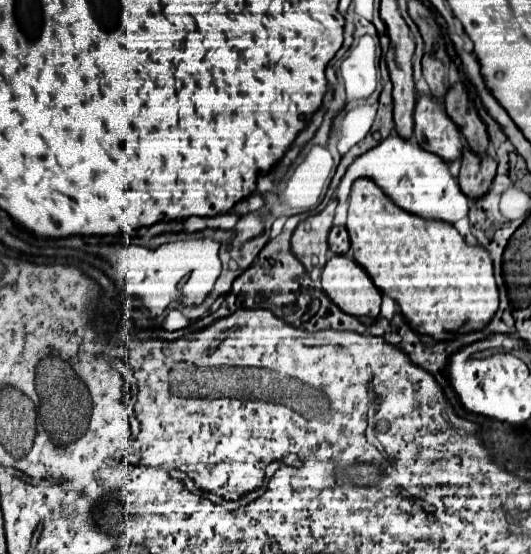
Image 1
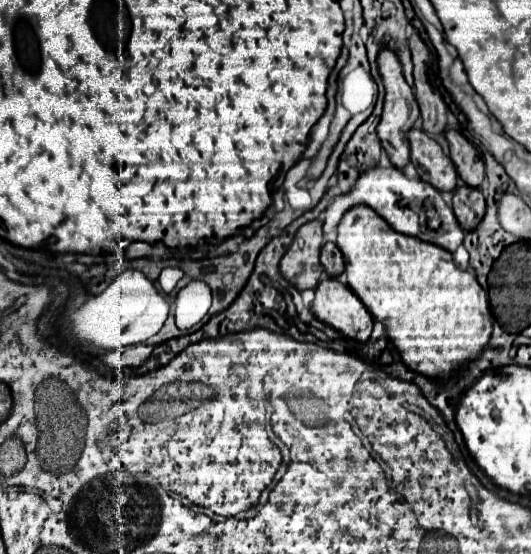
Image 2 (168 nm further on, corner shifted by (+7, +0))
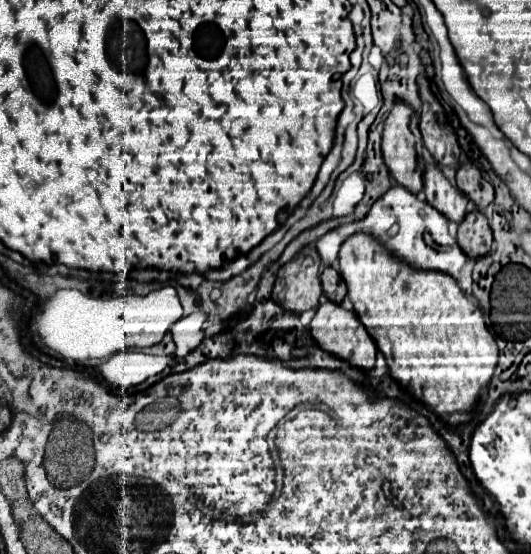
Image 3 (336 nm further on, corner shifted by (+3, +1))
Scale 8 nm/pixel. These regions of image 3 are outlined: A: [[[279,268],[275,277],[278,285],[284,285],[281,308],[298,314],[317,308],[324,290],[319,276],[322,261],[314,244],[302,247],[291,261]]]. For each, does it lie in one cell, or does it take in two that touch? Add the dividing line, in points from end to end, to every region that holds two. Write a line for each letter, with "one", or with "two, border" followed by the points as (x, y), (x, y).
A: one

